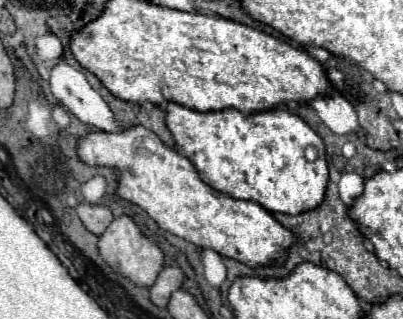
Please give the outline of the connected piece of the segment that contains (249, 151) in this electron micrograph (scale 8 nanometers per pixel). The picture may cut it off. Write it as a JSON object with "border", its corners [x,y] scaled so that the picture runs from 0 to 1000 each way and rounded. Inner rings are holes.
{"border":[[[417,326],[412,332],[412,389],[422,401],[422,414],[432,420],[432,439],[437,439],[437,464],[447,483],[457,483],[486,527],[491,527],[491,545],[496,558],[526,583],[531,596],[561,608],[561,614],[576,614],[586,627],[625,627],[625,633],[640,633],[645,646],[655,646],[665,665],[695,665],[695,671],[739,671],[739,665],[764,665],[764,658],[779,658],[789,652],[789,639],[799,639],[804,614],[809,614],[809,577],[814,577],[814,508],[809,508],[809,464],[804,464],[804,445],[799,433],[730,351],[720,351],[715,339],[685,339],[680,351],[640,351],[630,364],[605,364],[600,351],[591,351],[586,339],[561,339],[551,351],[486,351],[486,345],[471,345],[471,339],[457,339],[447,326]],[[774,458],[784,470],[784,502],[779,508],[764,508],[759,502],[759,464]]]}

